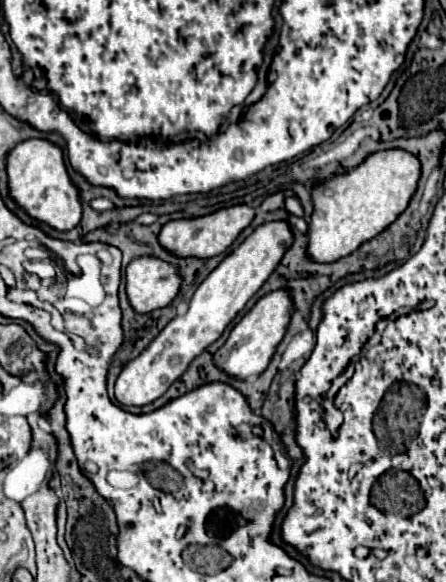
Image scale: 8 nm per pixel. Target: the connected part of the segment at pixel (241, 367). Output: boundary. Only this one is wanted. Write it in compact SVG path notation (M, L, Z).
M280 288L280 290L274 290L266 296L262 296L254 304L254 308L232 328L224 346L214 354L216 366L236 378L248 378L248 376L262 374L268 368L278 344L282 342L282 338L288 330L292 310L294 310L294 300L292 300L290 290L286 290L286 288Z

